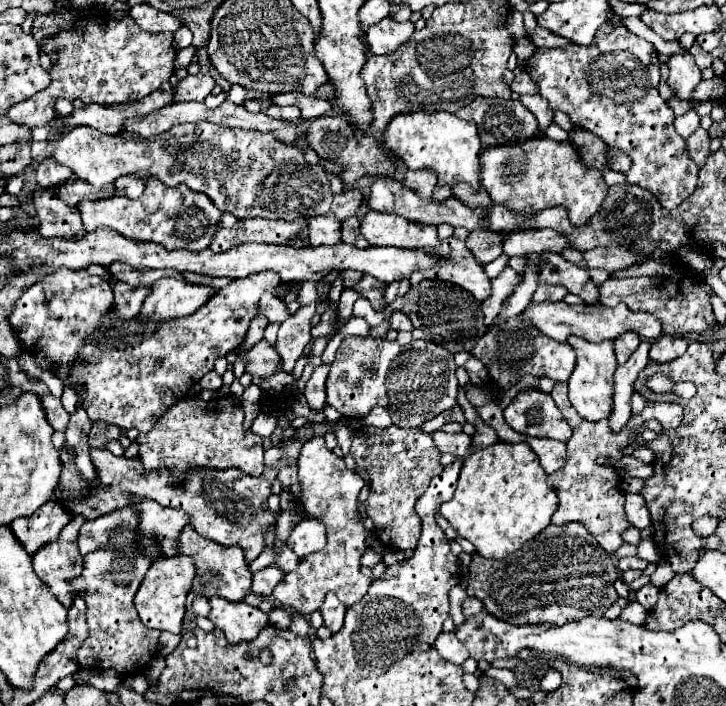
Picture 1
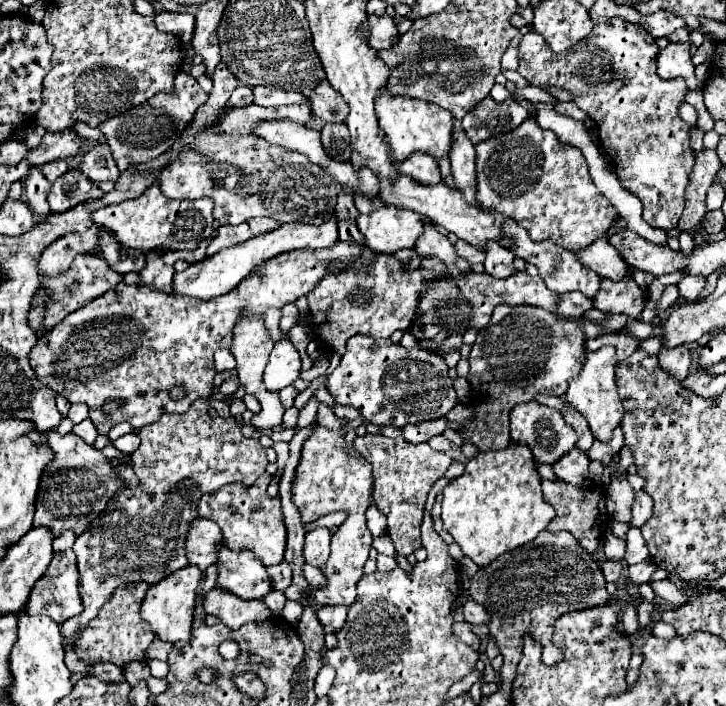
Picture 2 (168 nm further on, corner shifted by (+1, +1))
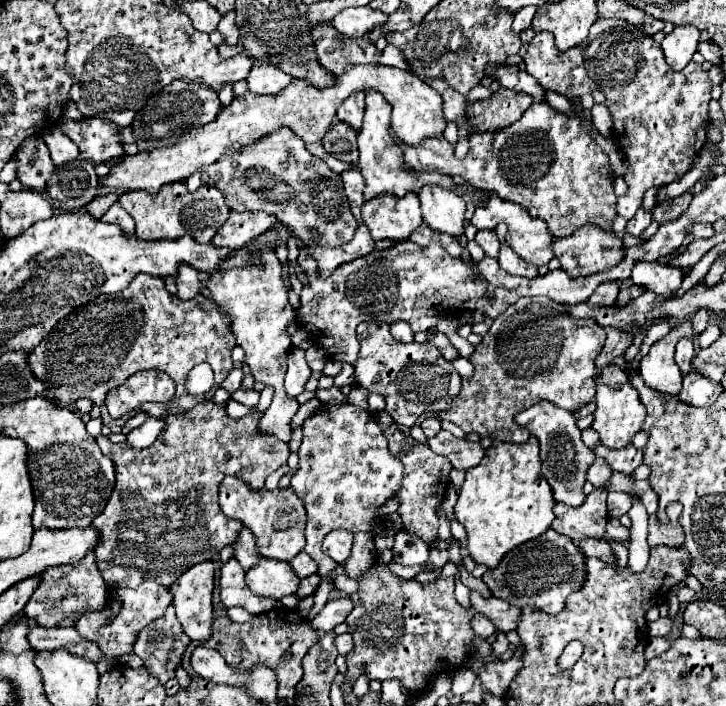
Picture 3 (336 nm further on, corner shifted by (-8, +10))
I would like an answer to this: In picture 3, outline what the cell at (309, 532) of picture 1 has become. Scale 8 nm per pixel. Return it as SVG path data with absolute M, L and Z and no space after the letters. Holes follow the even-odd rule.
M335 530L327 534L327 538L323 540L323 552L337 564L343 564L349 558L351 546L353 546L353 534L347 530Z

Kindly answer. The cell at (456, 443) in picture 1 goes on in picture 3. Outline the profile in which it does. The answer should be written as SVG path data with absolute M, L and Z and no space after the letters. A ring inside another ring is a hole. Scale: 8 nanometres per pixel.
M441 430L437 436L433 436L429 440L429 448L437 454L447 456L451 460L453 468L463 468L463 470L479 466L485 456L485 450L479 442L461 440L445 430Z

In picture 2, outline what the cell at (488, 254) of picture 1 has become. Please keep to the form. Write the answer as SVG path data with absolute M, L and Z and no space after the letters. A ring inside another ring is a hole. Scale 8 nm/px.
M488 241L484 251L486 251L486 261L484 261L486 273L494 277L508 277L512 271L516 271L512 265L514 255L508 249L502 249L502 245L498 245L496 241Z

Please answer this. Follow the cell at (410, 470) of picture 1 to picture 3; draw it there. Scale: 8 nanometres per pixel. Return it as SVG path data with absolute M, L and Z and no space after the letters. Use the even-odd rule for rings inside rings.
M391 424L387 430L383 430L385 438L389 440L389 448L395 458L401 460L405 472L403 472L403 484L401 490L397 492L397 498L401 498L399 514L403 518L403 526L407 532L421 536L427 544L431 544L437 536L439 528L439 518L435 514L435 508L443 502L449 486L449 472L451 472L451 462L447 456L431 452L427 444L419 444L413 440L409 434L403 434L397 424Z

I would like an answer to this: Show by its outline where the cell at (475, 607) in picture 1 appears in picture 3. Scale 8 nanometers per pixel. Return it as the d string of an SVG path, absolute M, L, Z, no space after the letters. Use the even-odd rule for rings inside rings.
M471 590L471 608L475 612L485 614L503 632L517 630L521 622L521 608L507 604L505 600L499 600L499 598L483 598L475 590Z

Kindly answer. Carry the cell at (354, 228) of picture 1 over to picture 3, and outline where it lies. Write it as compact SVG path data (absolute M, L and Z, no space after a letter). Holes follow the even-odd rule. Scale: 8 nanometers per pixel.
M351 166L347 168L345 172L341 172L341 180L343 180L343 186L345 186L345 194L347 194L347 200L349 200L349 208L353 212L355 218L359 218L359 212L361 212L361 206L363 206L363 176L359 172L357 166Z

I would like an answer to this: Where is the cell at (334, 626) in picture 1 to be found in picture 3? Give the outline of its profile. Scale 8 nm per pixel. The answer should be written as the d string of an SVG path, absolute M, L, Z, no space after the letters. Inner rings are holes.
M347 598L329 600L323 606L323 610L311 620L311 626L321 632L331 632L335 626L345 622L349 612L351 612L351 600L347 600Z

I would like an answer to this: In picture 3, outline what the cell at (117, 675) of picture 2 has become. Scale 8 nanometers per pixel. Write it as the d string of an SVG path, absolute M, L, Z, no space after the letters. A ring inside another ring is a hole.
M29 628L27 630L27 640L33 650L59 650L67 648L73 656L81 656L89 662L97 662L103 658L99 652L99 646L95 642L83 640L75 628Z

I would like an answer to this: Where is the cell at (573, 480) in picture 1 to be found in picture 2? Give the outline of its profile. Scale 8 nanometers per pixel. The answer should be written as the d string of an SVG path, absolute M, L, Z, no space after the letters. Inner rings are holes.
M542 481L542 491L544 497L554 505L556 509L556 517L548 523L548 531L570 531L576 541L590 553L596 553L600 543L602 543L602 535L604 535L604 527L608 525L608 513L606 513L606 499L604 499L604 487L602 485L590 485L590 487L578 487L566 481Z

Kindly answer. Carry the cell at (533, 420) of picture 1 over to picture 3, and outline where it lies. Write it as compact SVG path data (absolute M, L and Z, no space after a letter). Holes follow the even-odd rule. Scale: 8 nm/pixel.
M541 402L535 404L515 416L515 422L525 426L541 444L541 472L547 478L555 502L563 502L571 508L579 508L587 494L583 492L583 486L587 482L587 468L595 460L595 454L591 452L589 446L581 440L581 430L577 428L577 420L571 412L551 404L551 402Z

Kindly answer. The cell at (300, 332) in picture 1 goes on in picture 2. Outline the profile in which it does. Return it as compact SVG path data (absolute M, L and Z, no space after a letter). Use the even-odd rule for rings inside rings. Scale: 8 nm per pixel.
M284 337L276 341L270 363L264 371L264 385L270 391L280 391L282 387L290 385L300 375L300 353L296 351L294 343Z

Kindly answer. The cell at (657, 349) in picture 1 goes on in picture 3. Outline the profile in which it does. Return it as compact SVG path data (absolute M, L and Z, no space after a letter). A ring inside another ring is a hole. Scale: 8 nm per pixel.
M689 338L679 340L677 350L675 350L675 362L677 362L677 366L681 368L683 374L689 374L691 372L691 360L693 360L693 356L695 356L693 340L689 340Z

